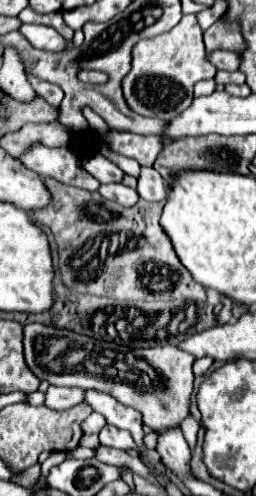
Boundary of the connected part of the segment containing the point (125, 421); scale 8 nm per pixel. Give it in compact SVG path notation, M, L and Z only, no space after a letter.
M90 392L90 394L86 396L86 400L94 406L96 412L104 414L104 418L106 418L108 424L112 424L112 426L116 426L116 428L122 428L122 430L128 430L128 432L132 434L134 442L142 448L142 454L144 454L150 462L156 464L158 472L164 474L164 468L160 466L160 458L158 458L156 450L148 452L146 446L144 446L144 442L142 442L144 430L142 430L142 414L140 414L138 410L134 410L134 408L124 408L118 400L114 400L112 396L106 396L106 394L102 394L102 392Z

